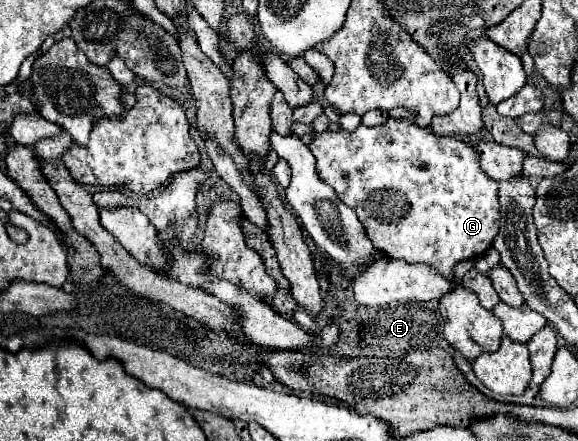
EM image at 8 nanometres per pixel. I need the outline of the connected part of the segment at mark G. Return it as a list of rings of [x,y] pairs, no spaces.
[[[387,119],[385,123],[377,125],[377,127],[365,127],[365,125],[359,125],[355,131],[325,131],[325,133],[315,133],[313,135],[313,141],[309,143],[309,149],[311,153],[315,155],[317,159],[317,171],[319,171],[319,177],[331,185],[337,193],[337,197],[347,203],[359,217],[359,221],[363,223],[365,231],[367,231],[367,237],[371,239],[371,243],[387,257],[391,259],[405,259],[407,263],[425,263],[425,265],[431,265],[433,269],[441,271],[441,275],[445,275],[445,279],[453,281],[453,265],[459,263],[459,261],[467,261],[467,259],[473,259],[473,257],[479,257],[483,255],[491,245],[493,245],[493,237],[497,235],[497,219],[499,219],[499,211],[501,211],[501,205],[499,205],[499,183],[491,181],[485,171],[481,171],[481,165],[479,165],[479,159],[477,159],[477,151],[467,145],[465,141],[457,139],[457,137],[441,137],[441,135],[433,135],[433,131],[423,129],[423,127],[417,127],[413,121],[409,119]]]

